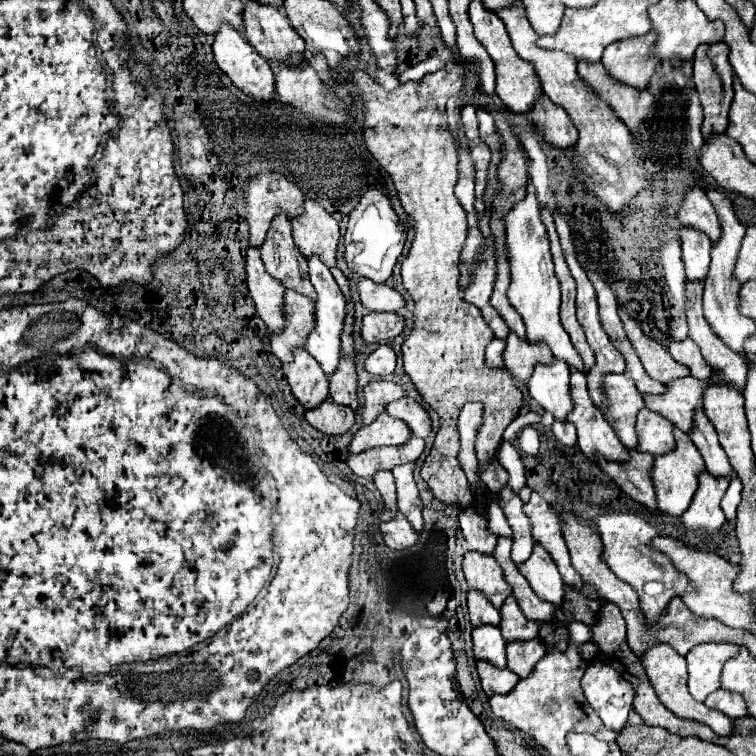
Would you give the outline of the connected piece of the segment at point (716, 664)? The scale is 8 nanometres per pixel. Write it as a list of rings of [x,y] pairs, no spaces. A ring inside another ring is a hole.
[[[697,645],[687,653],[689,667],[689,693],[697,701],[705,701],[705,697],[721,687],[719,675],[727,659],[739,653],[737,645]]]

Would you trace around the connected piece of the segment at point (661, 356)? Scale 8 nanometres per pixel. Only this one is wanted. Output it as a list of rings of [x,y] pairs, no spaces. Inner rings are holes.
[[[619,311],[619,315],[623,319],[627,337],[631,339],[631,343],[651,379],[655,379],[659,383],[669,383],[673,379],[689,377],[689,369],[685,365],[675,363],[673,357],[669,355],[669,351],[663,345],[659,345],[657,341],[649,339],[625,311]]]

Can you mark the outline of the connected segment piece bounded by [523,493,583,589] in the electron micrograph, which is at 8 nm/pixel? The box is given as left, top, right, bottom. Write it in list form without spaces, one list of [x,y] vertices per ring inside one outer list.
[[[533,493],[531,501],[523,505],[523,511],[531,519],[533,539],[551,553],[565,583],[581,589],[583,579],[571,567],[569,549],[563,539],[563,515],[559,511],[555,511],[549,503],[545,503],[545,499],[541,499],[541,495],[537,495],[537,493]]]

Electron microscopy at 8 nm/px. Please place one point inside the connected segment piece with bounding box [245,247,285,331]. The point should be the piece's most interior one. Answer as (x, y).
(267, 294)

